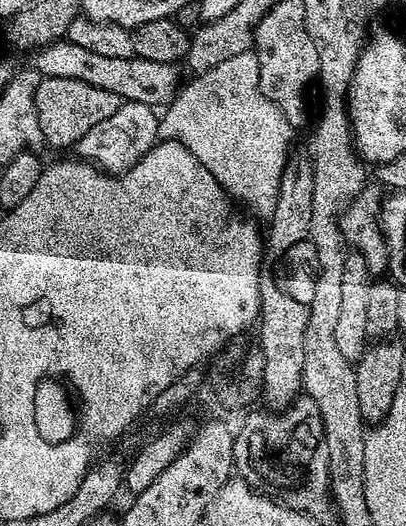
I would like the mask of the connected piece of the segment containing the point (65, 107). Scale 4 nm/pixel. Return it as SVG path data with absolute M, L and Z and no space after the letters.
M44 76L42 81L36 86L36 118L40 122L40 130L42 131L42 139L47 145L51 144L54 148L66 148L77 145L80 138L84 138L84 134L88 134L88 130L92 130L92 126L96 126L100 122L104 122L104 118L112 118L112 114L116 114L119 106L119 99L116 94L112 94L108 90L100 90L100 86L88 86L88 82L80 82L76 78L56 78L55 76Z

